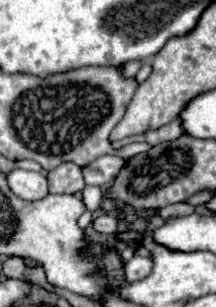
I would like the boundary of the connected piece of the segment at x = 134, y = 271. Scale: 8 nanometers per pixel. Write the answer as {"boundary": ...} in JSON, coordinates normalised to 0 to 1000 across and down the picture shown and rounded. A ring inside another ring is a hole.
{"boundary":[[[616,834],[606,853],[579,860],[569,886],[579,886],[579,912],[588,919],[634,919],[634,912],[662,912],[671,899],[699,893],[699,873],[708,873],[708,853],[690,840],[662,840],[662,834]]]}

